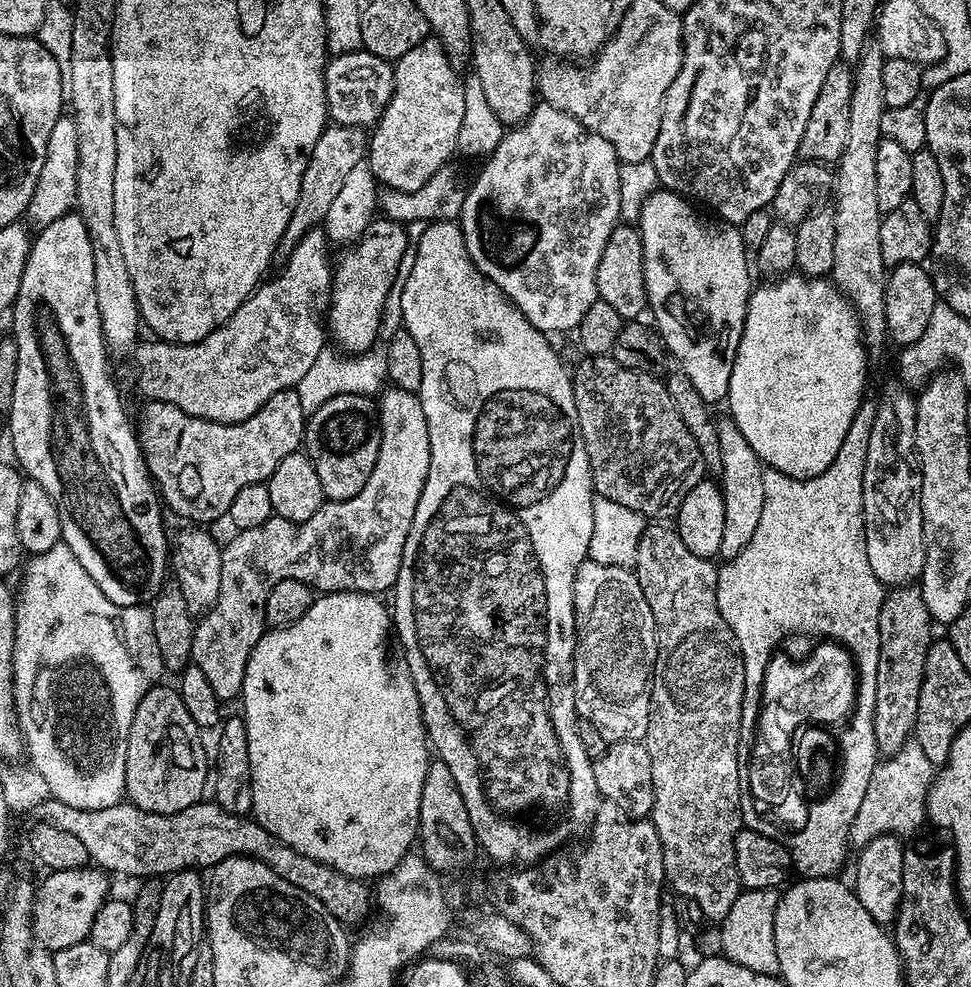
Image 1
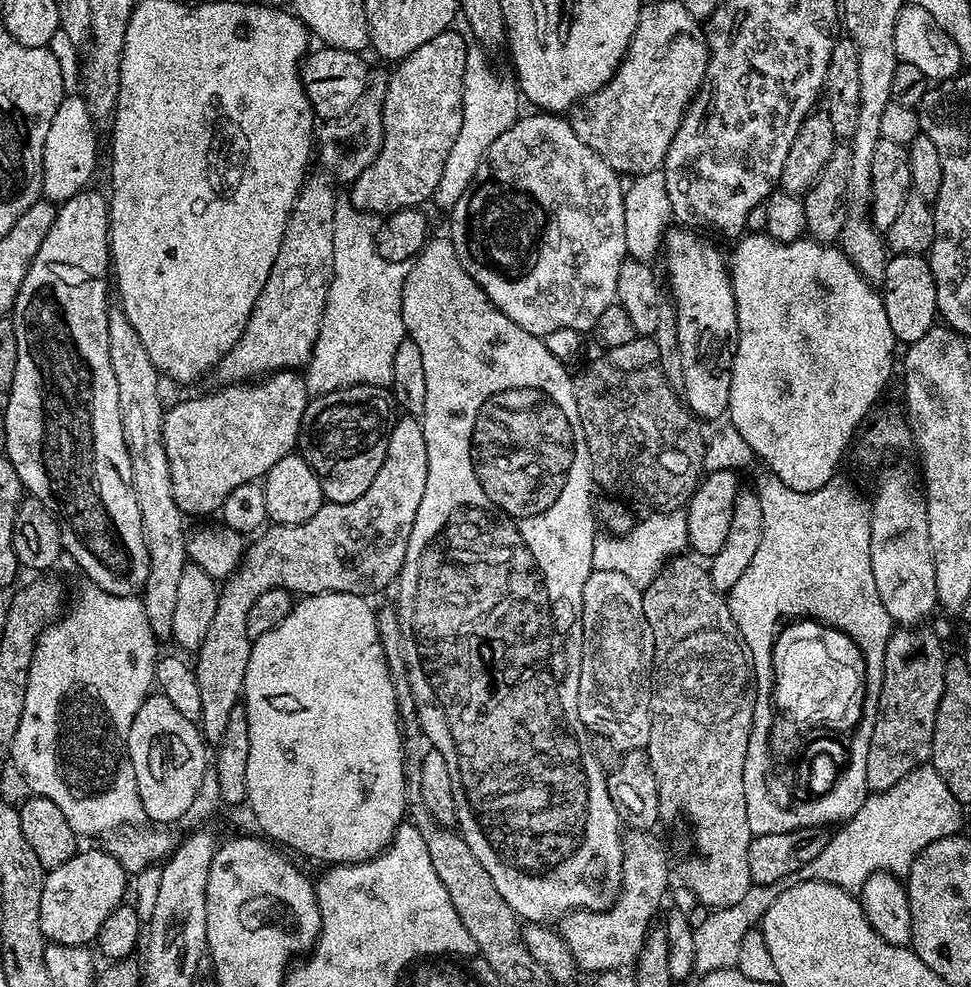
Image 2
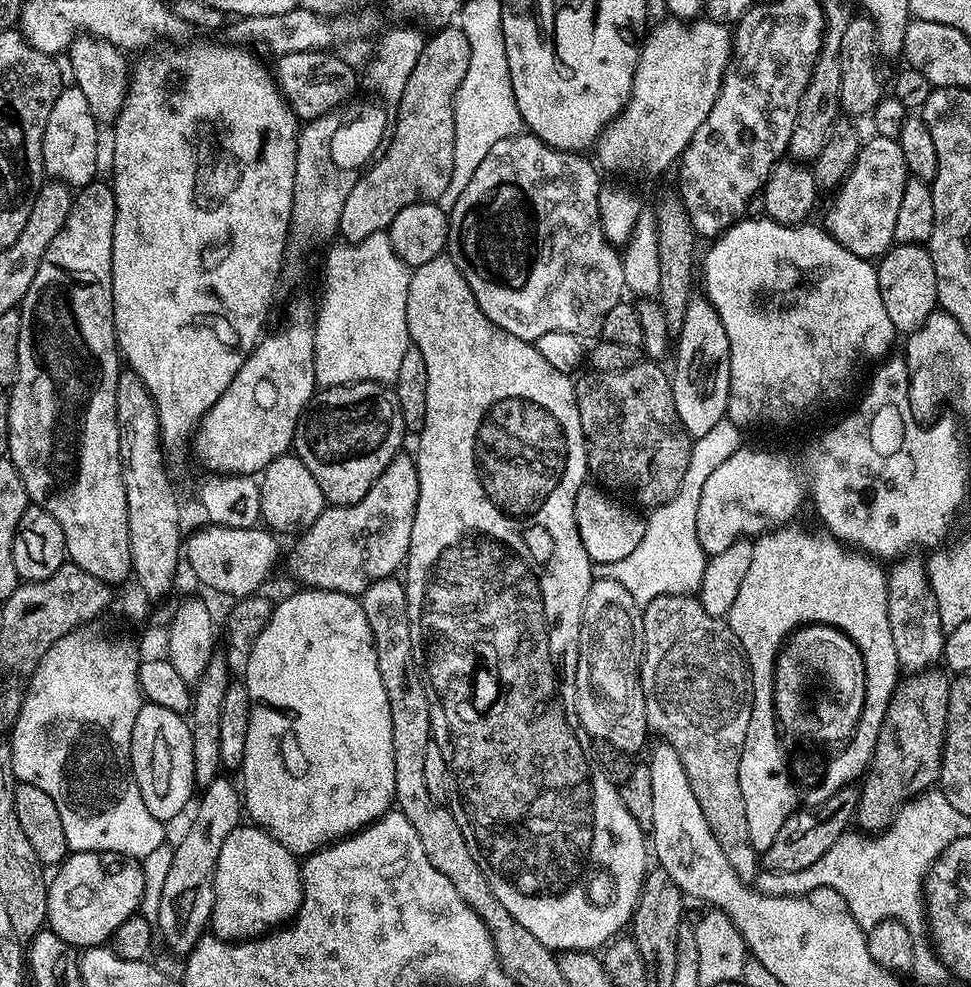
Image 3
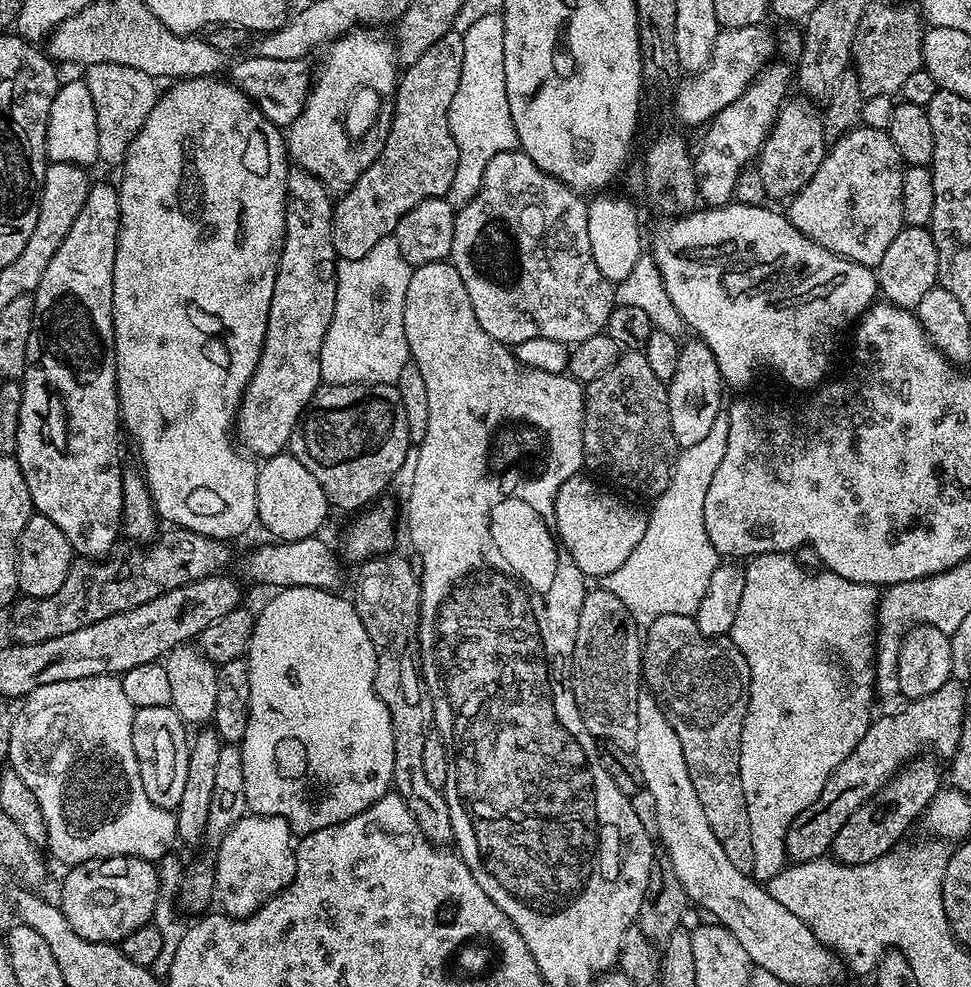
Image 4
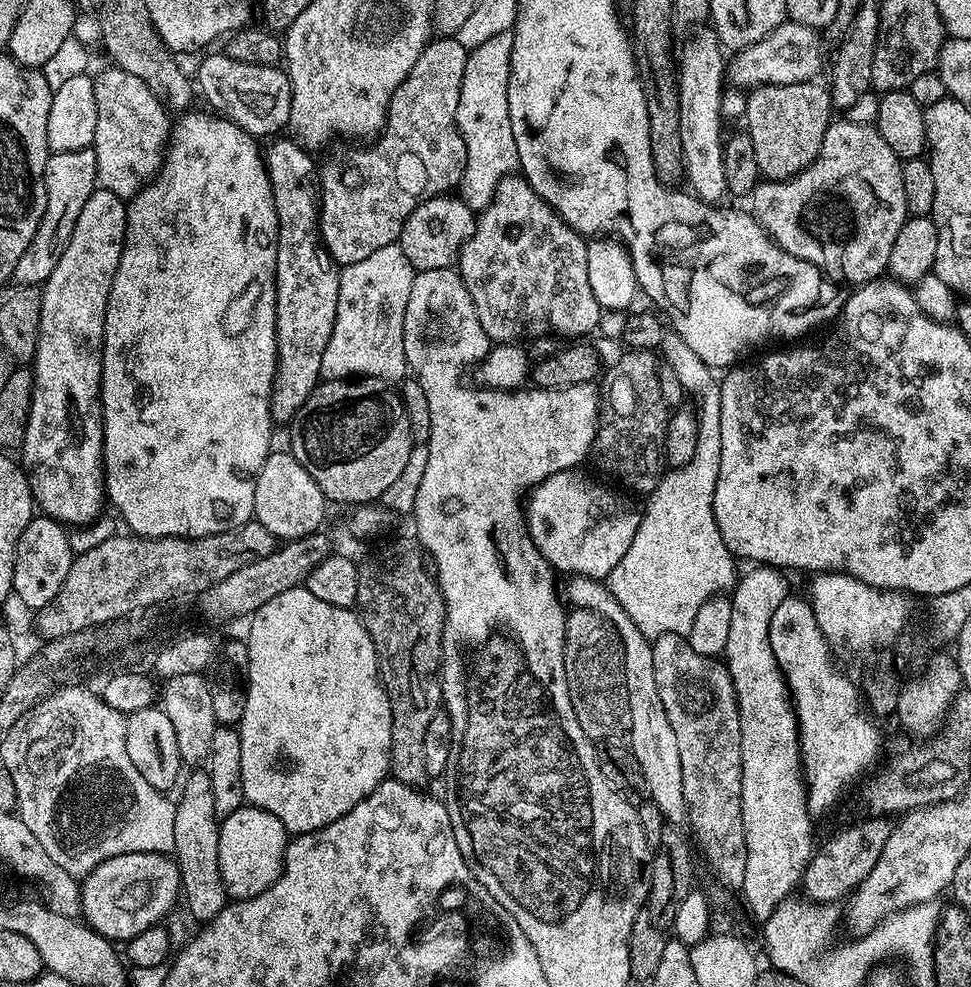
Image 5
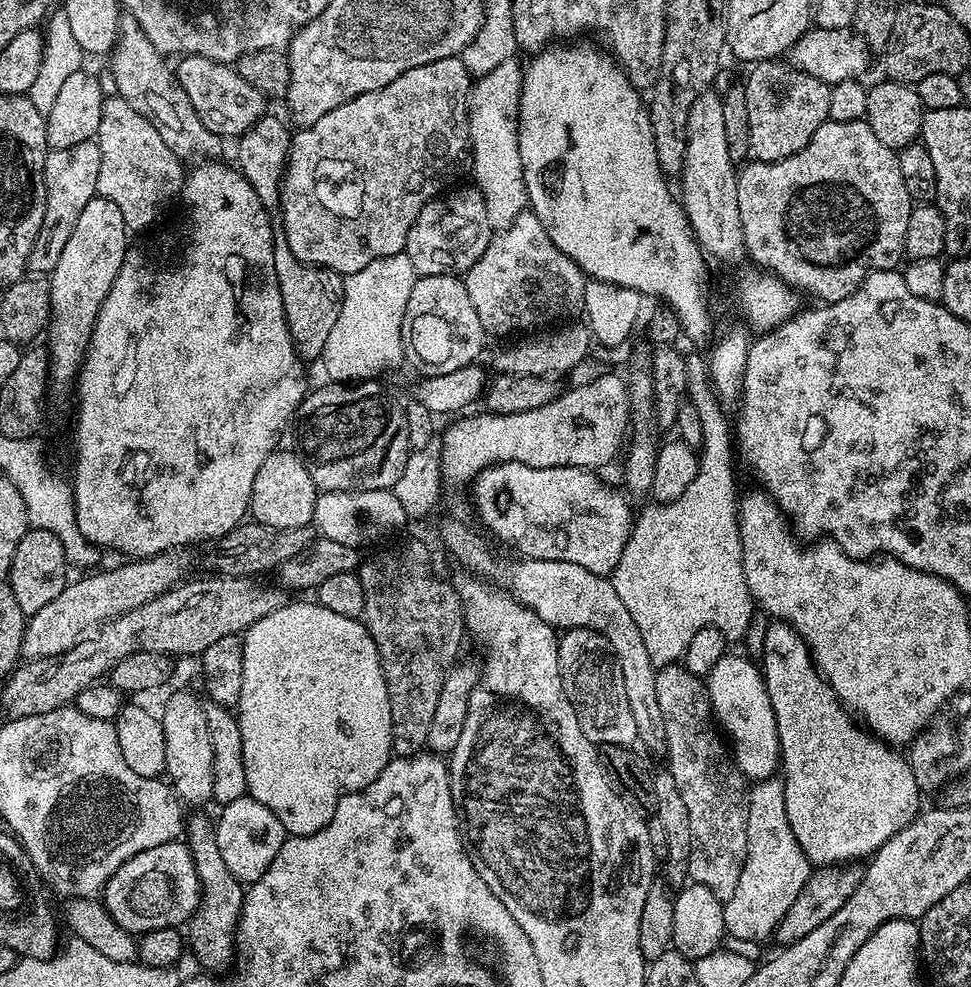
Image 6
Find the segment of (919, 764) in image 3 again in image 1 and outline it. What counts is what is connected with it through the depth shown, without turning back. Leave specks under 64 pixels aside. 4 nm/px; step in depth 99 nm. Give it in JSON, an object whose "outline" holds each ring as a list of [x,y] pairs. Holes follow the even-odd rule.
{"outline":[[[906,584],[903,588],[893,588],[882,602],[882,614],[878,618],[880,649],[878,650],[878,686],[874,690],[874,738],[881,757],[898,754],[908,741],[913,739],[918,718],[918,696],[922,694],[922,680],[926,670],[926,656],[934,639],[934,621],[926,602],[922,602],[922,590],[916,584]]]}

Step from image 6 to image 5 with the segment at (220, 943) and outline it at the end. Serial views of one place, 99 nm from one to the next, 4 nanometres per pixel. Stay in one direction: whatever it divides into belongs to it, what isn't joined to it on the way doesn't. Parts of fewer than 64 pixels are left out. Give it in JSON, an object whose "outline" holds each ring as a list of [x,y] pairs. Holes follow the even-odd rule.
{"outline":[[[192,770],[183,777],[174,803],[174,846],[170,849],[178,870],[182,889],[182,904],[196,922],[210,922],[224,909],[229,894],[224,888],[218,866],[218,834],[221,817],[214,810],[214,790],[207,771]]]}

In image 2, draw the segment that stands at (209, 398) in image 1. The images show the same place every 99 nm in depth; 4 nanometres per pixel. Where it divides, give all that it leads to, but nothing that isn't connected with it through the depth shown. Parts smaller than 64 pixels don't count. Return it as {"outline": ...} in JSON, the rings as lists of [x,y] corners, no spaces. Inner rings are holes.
{"outline":[[[312,175],[305,179],[288,219],[282,246],[278,246],[278,258],[274,258],[274,266],[270,266],[270,278],[266,278],[266,286],[262,286],[258,302],[254,302],[254,310],[246,322],[246,330],[242,330],[242,338],[238,338],[235,346],[222,357],[214,369],[214,376],[221,380],[221,385],[255,382],[265,376],[271,376],[274,372],[300,370],[312,357],[322,326],[326,294],[330,290],[334,274],[334,210],[338,197],[332,189],[333,181],[329,180],[324,176]]]}

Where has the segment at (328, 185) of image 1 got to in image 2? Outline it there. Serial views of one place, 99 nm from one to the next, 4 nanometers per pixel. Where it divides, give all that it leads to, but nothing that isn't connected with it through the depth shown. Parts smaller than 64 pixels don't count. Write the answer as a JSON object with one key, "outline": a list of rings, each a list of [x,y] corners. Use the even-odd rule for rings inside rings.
{"outline":[[[373,79],[362,94],[362,98],[358,98],[358,102],[345,116],[337,120],[327,121],[321,132],[319,129],[318,156],[321,156],[336,171],[337,177],[335,176],[335,179],[337,181],[340,179],[351,182],[358,179],[368,169],[370,162],[374,162],[384,137],[382,114],[384,113],[387,86],[387,79]],[[347,144],[356,144],[356,149],[353,152],[346,153],[345,156],[340,156],[340,148],[346,147]]]}

